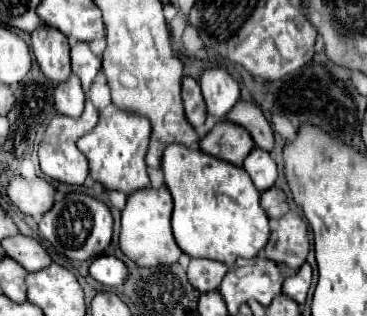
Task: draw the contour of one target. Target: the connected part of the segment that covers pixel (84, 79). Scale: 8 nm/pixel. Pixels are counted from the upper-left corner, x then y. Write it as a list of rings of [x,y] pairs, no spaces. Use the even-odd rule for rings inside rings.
[[[77,42],[71,46],[71,66],[73,66],[73,74],[79,76],[83,90],[87,92],[97,76],[97,72],[101,70],[101,58],[97,58],[89,44]]]

